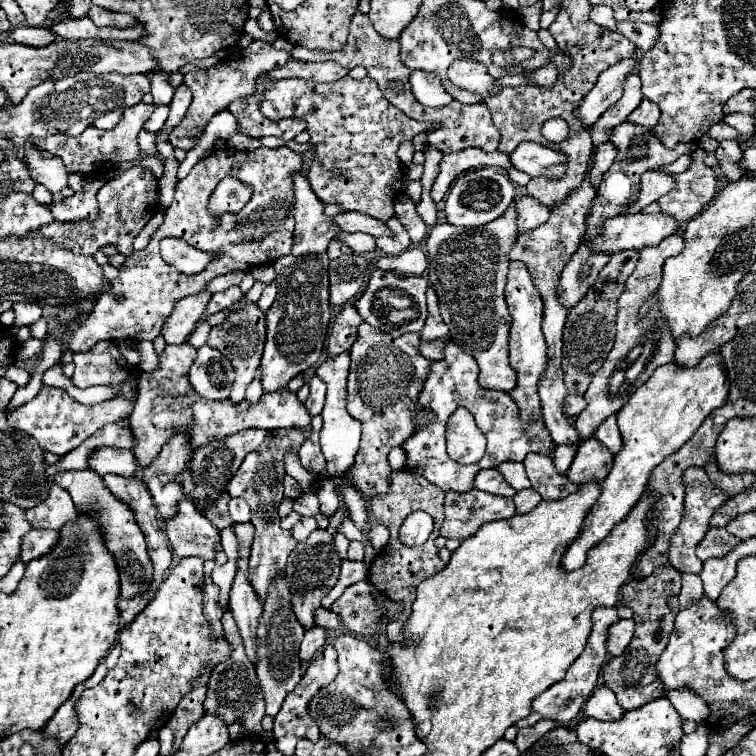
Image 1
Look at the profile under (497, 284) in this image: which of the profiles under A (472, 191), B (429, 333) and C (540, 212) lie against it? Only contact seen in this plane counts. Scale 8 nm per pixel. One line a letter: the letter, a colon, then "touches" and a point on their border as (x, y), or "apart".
A: touches (480, 225)
B: touches (439, 311)
C: touches (515, 219)

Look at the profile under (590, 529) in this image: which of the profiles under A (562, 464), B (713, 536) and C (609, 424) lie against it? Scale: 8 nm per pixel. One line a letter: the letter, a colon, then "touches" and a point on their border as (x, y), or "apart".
A: apart
B: apart
C: touches (620, 434)

